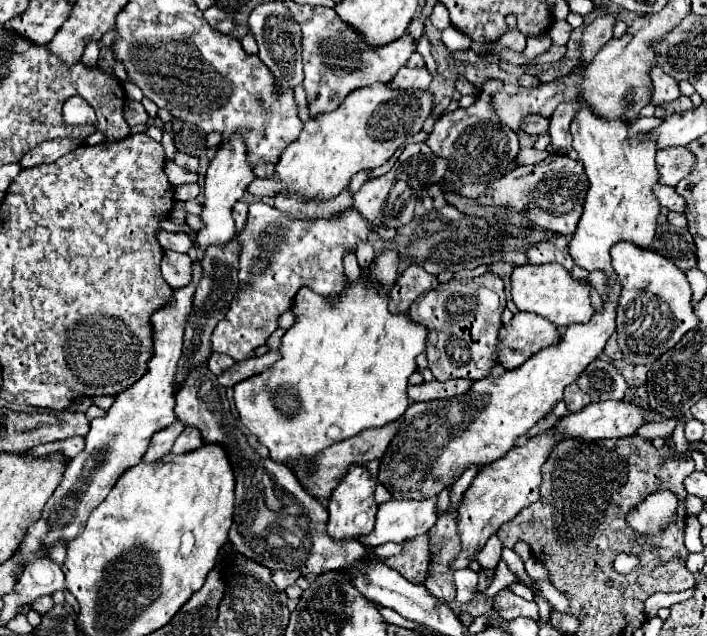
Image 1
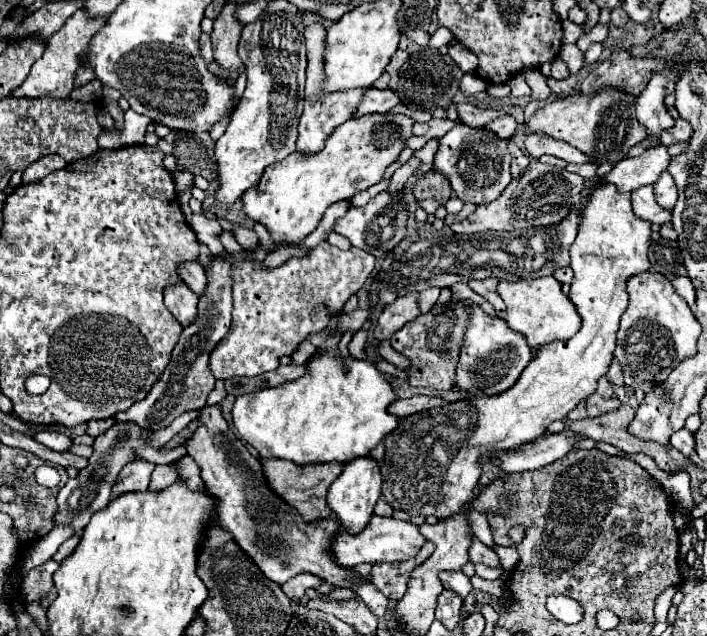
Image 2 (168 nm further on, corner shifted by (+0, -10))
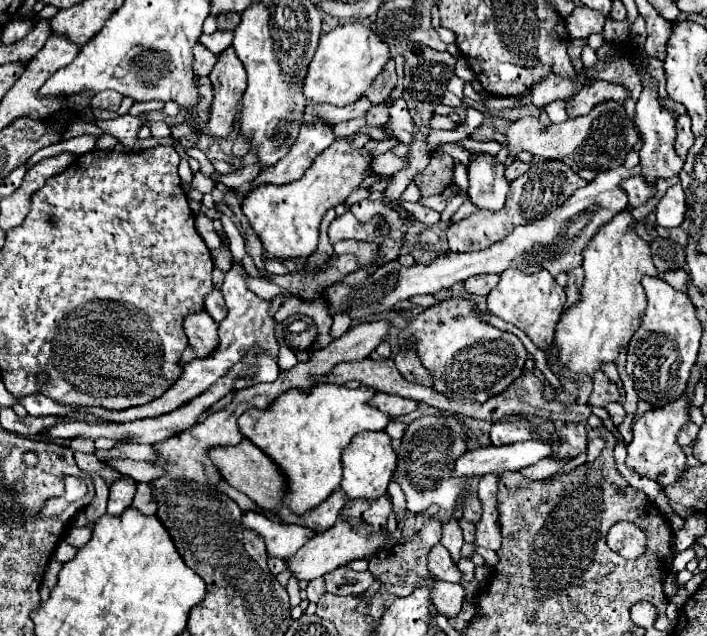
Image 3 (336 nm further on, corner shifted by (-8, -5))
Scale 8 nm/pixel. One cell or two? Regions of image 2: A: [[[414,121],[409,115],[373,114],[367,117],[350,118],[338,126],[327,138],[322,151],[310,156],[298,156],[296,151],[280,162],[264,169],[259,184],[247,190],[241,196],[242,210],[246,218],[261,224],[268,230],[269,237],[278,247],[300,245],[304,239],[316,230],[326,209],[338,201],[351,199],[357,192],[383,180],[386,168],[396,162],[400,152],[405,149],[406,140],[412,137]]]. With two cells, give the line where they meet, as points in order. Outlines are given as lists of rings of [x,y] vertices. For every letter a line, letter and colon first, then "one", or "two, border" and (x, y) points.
A: one

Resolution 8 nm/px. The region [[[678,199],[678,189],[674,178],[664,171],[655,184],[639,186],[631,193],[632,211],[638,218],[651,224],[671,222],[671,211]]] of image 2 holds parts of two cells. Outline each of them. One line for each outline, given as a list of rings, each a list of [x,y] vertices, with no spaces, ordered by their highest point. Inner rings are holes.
[[[664,171],[661,178],[653,184],[653,192],[657,205],[661,206],[661,209],[672,211],[678,199],[678,189],[668,171]]]
[[[653,185],[639,186],[631,193],[632,211],[638,218],[651,224],[666,224],[671,222],[671,211],[661,209],[654,197]]]

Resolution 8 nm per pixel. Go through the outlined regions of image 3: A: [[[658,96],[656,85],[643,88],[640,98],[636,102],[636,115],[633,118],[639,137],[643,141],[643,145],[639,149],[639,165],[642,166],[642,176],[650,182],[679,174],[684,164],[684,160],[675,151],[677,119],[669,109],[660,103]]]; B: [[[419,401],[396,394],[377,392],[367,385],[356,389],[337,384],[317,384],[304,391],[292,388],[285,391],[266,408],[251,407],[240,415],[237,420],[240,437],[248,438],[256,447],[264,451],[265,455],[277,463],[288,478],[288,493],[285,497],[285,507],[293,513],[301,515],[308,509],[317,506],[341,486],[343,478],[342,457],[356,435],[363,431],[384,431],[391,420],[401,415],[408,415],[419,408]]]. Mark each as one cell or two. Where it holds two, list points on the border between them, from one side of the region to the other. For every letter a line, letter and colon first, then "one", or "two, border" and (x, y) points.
A: one
B: two, border (376, 391), (369, 402), (385, 412), (391, 419)

